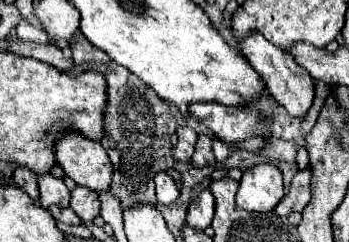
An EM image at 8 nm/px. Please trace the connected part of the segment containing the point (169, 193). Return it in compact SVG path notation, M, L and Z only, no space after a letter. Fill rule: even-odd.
M165 171L155 175L155 189L157 189L157 201L159 203L169 205L169 203L175 203L179 197L179 189L177 189L175 181Z

